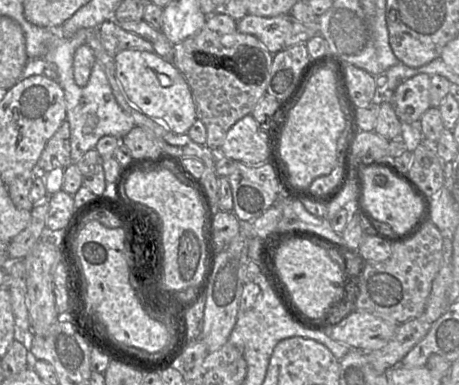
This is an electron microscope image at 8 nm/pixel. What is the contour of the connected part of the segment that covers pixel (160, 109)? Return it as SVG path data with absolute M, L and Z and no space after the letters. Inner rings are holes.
M134 49L119 52L114 60L120 89L130 101L172 132L187 134L197 119L196 107L187 81L172 61L155 52Z

